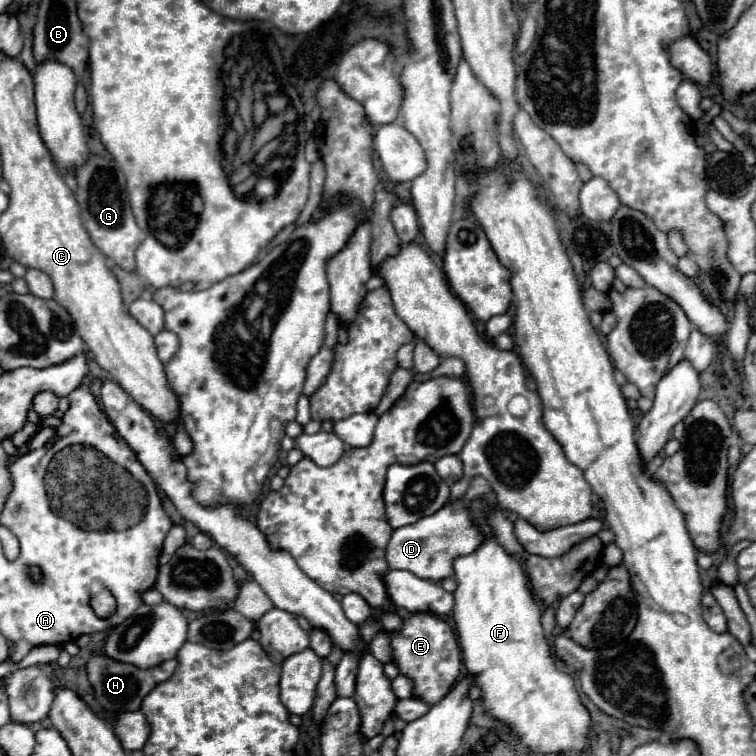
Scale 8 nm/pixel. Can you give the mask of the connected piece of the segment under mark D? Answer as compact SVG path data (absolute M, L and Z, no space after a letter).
M462 502L446 504L432 516L424 516L414 524L396 528L386 548L386 562L394 570L408 570L418 578L440 582L454 574L454 568L452 568L454 558L474 552L480 542L482 542L482 534L470 522L466 504Z

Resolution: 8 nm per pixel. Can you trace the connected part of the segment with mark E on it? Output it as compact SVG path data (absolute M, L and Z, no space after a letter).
M414 612L402 622L398 632L390 632L390 648L392 648L392 662L398 666L400 674L408 676L414 682L414 696L436 704L460 676L462 668L462 652L454 630L446 620L434 616L430 612Z

